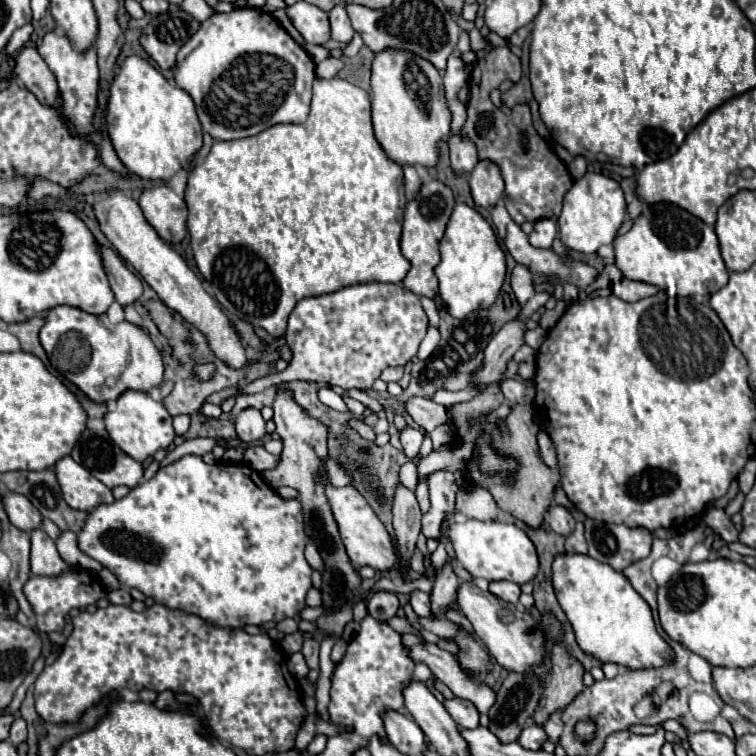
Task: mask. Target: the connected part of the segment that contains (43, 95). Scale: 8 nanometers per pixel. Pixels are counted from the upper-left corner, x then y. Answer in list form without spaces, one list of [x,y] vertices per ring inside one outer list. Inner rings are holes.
[[[24,47],[16,55],[16,65],[14,65],[14,75],[24,83],[26,89],[30,89],[42,103],[46,105],[58,105],[58,85],[56,77],[36,51],[36,47]]]

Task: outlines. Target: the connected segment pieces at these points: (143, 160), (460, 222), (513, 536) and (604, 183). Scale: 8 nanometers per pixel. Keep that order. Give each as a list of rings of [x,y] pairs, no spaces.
[[[128,57],[110,85],[108,135],[124,167],[150,181],[168,181],[202,147],[202,127],[184,89],[170,85],[160,71],[140,57]]]
[[[458,203],[454,207],[446,233],[440,241],[440,253],[442,261],[436,267],[440,299],[452,317],[466,317],[468,313],[488,307],[496,301],[506,277],[506,255],[498,245],[496,233],[474,207],[466,203]]]
[[[456,521],[450,525],[450,543],[456,551],[456,559],[462,563],[472,577],[482,577],[486,581],[512,581],[512,583],[528,583],[538,573],[538,555],[528,539],[528,535],[512,523],[500,521]]]
[[[586,173],[578,179],[564,197],[564,209],[560,215],[560,235],[568,249],[580,253],[596,253],[598,247],[610,245],[626,217],[626,201],[618,181],[602,173]]]

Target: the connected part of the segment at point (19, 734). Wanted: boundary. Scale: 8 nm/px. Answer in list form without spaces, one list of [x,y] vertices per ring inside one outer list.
[[[18,717],[18,719],[12,723],[12,727],[10,727],[10,743],[12,743],[12,745],[20,745],[20,743],[26,741],[26,737],[28,737],[26,721],[24,721],[22,717]]]

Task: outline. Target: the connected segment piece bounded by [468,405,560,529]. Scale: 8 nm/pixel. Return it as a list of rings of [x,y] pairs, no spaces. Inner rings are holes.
[[[514,405],[512,413],[504,419],[504,429],[498,429],[496,433],[492,433],[492,445],[496,449],[500,449],[502,453],[508,453],[512,457],[518,459],[518,473],[516,473],[516,481],[510,485],[504,475],[484,475],[478,471],[478,461],[476,457],[468,463],[470,469],[470,477],[474,479],[474,483],[478,487],[484,487],[492,493],[494,501],[498,503],[500,509],[506,509],[514,519],[520,519],[522,523],[526,523],[532,529],[538,529],[544,523],[544,515],[552,503],[554,497],[554,489],[560,481],[560,473],[556,469],[550,469],[544,465],[544,461],[540,459],[538,453],[538,443],[536,443],[536,433],[538,433],[538,421],[536,415],[532,411],[532,405]]]

